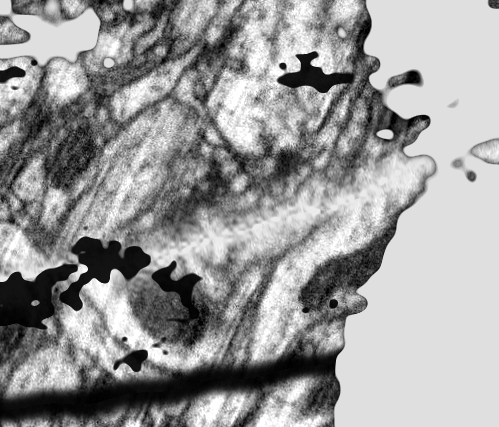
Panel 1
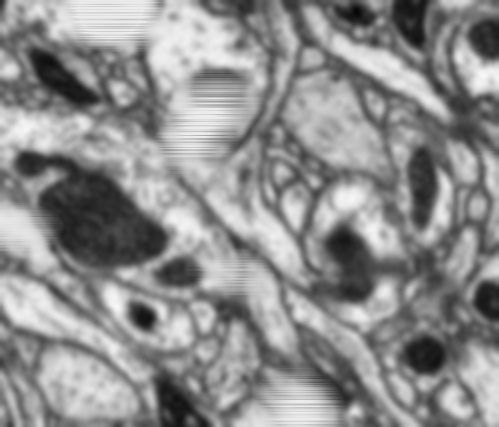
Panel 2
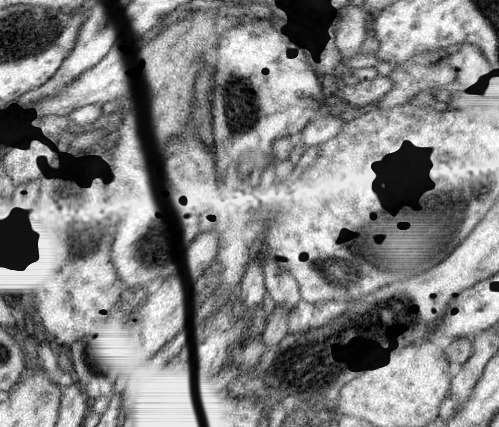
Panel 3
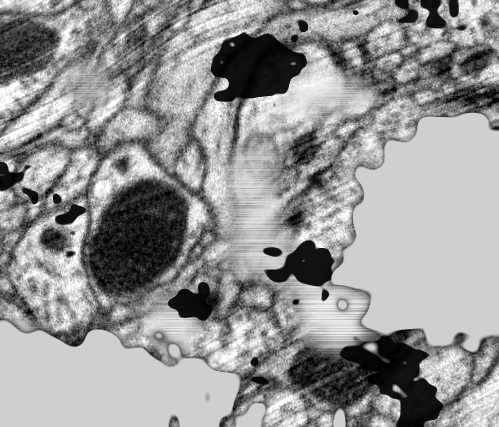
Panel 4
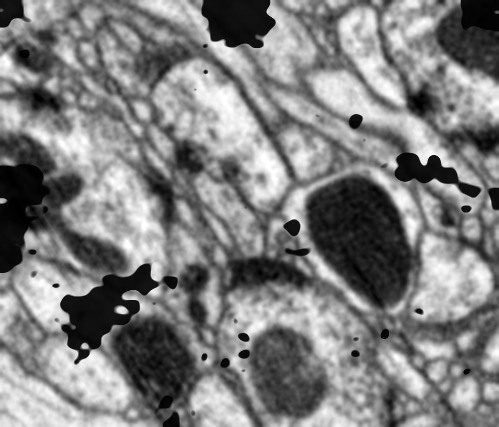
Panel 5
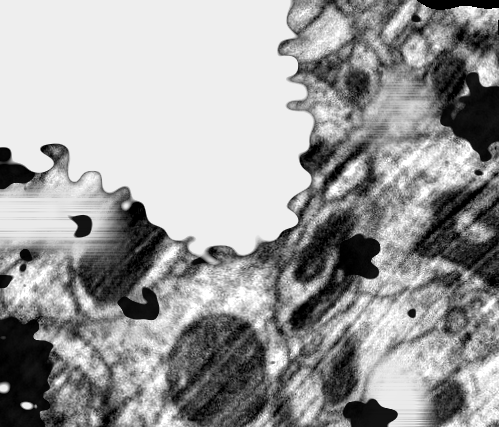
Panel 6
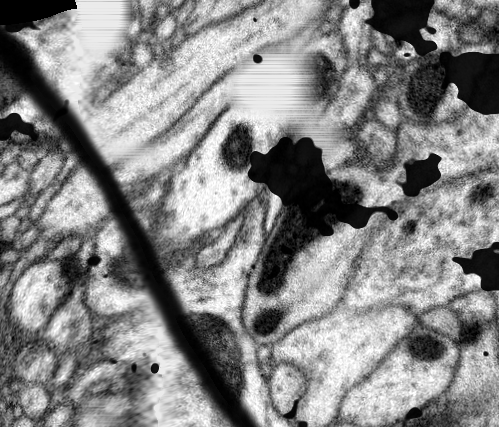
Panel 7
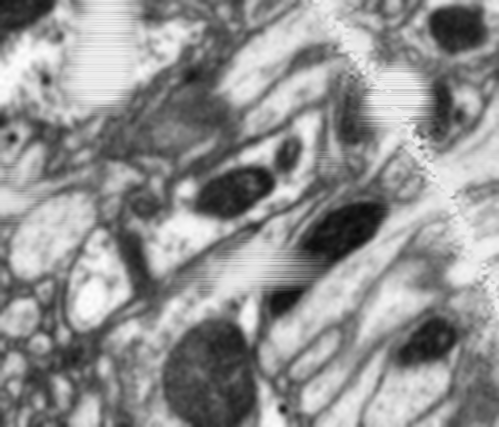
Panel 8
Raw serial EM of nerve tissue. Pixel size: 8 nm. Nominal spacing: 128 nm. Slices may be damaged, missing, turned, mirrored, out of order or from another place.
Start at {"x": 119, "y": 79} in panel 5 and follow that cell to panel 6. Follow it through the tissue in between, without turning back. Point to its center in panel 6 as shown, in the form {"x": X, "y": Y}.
{"x": 396, "y": 24}

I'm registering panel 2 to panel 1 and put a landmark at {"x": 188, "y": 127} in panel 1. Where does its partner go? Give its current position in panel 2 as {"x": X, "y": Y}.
{"x": 302, "y": 110}

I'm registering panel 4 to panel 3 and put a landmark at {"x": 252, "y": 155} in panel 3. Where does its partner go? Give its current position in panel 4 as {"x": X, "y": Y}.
{"x": 272, "y": 139}

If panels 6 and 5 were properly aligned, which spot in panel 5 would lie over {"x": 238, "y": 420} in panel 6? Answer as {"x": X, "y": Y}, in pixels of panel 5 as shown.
{"x": 271, "y": 416}

